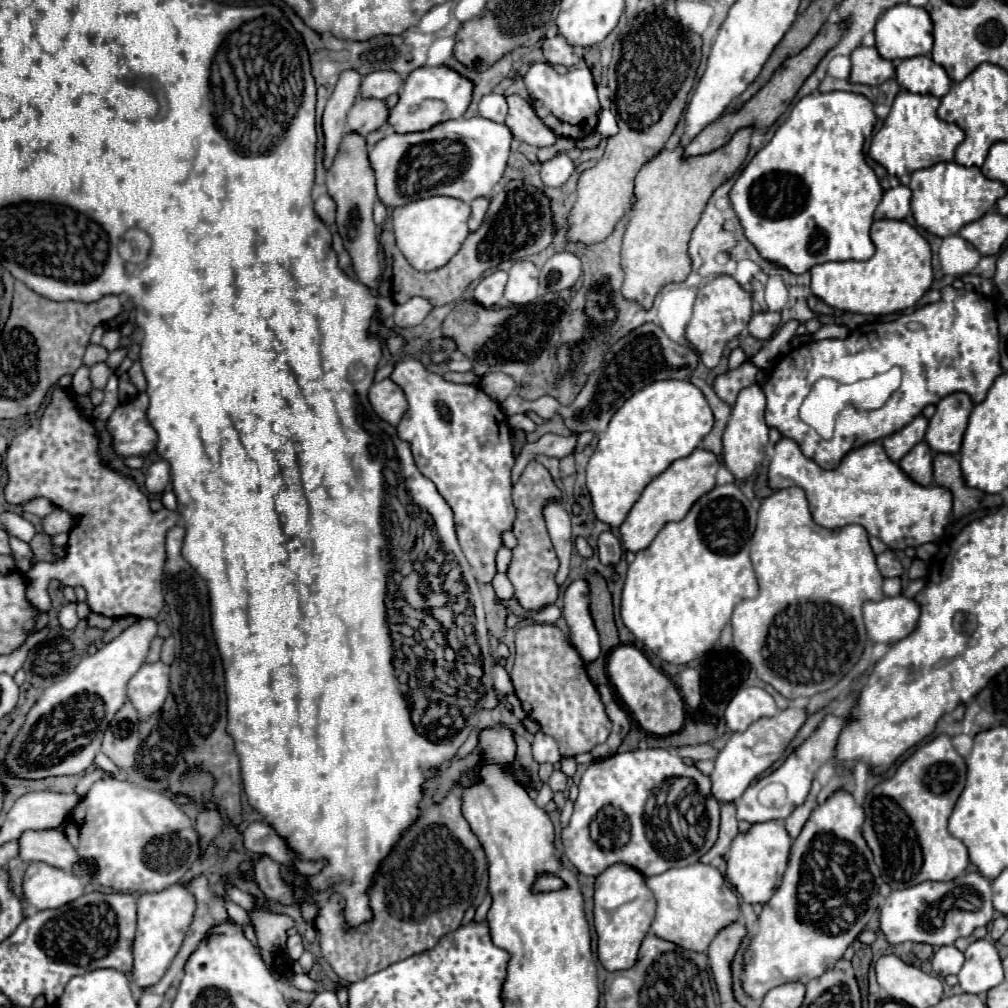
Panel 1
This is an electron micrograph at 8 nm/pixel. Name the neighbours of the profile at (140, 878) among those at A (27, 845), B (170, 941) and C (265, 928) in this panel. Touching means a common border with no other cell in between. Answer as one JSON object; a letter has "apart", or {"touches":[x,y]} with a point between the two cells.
{"A":{"touches":[81,855]},"B":{"touches":[161,889]},"C":"apart"}

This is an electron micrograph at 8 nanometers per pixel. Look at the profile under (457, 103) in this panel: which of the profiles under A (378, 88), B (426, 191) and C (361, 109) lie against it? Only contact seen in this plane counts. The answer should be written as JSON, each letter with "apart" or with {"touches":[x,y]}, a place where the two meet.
{"A":{"touches":[401,85]},"B":{"touches":[427,129]},"C":{"touches":[387,117]}}

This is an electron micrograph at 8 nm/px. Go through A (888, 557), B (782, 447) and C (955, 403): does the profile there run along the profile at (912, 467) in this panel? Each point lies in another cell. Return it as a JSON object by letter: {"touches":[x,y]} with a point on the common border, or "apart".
{"A":"apart","B":{"touches":[912,478]},"C":{"touches":[929,446]}}

